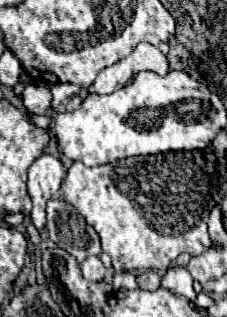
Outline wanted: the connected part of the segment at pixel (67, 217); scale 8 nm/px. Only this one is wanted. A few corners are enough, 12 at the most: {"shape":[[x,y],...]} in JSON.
{"shape":[[65,200],[47,202],[49,238],[83,262],[101,244]]}

